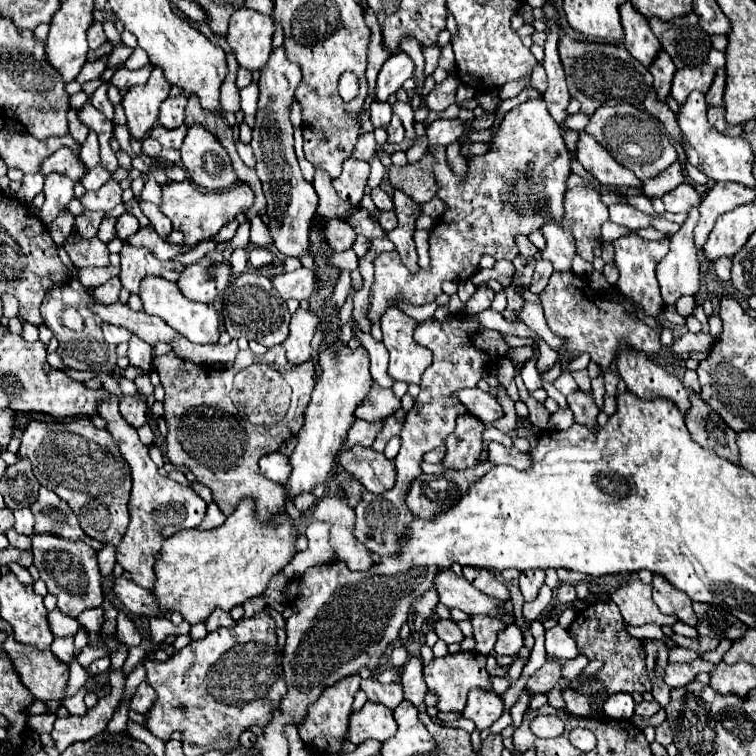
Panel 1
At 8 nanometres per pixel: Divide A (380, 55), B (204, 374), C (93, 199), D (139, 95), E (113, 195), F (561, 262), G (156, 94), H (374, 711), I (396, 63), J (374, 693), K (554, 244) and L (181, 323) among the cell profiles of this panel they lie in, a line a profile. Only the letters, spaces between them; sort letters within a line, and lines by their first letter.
A
B
C E
D G
F K
H
I
J
L

